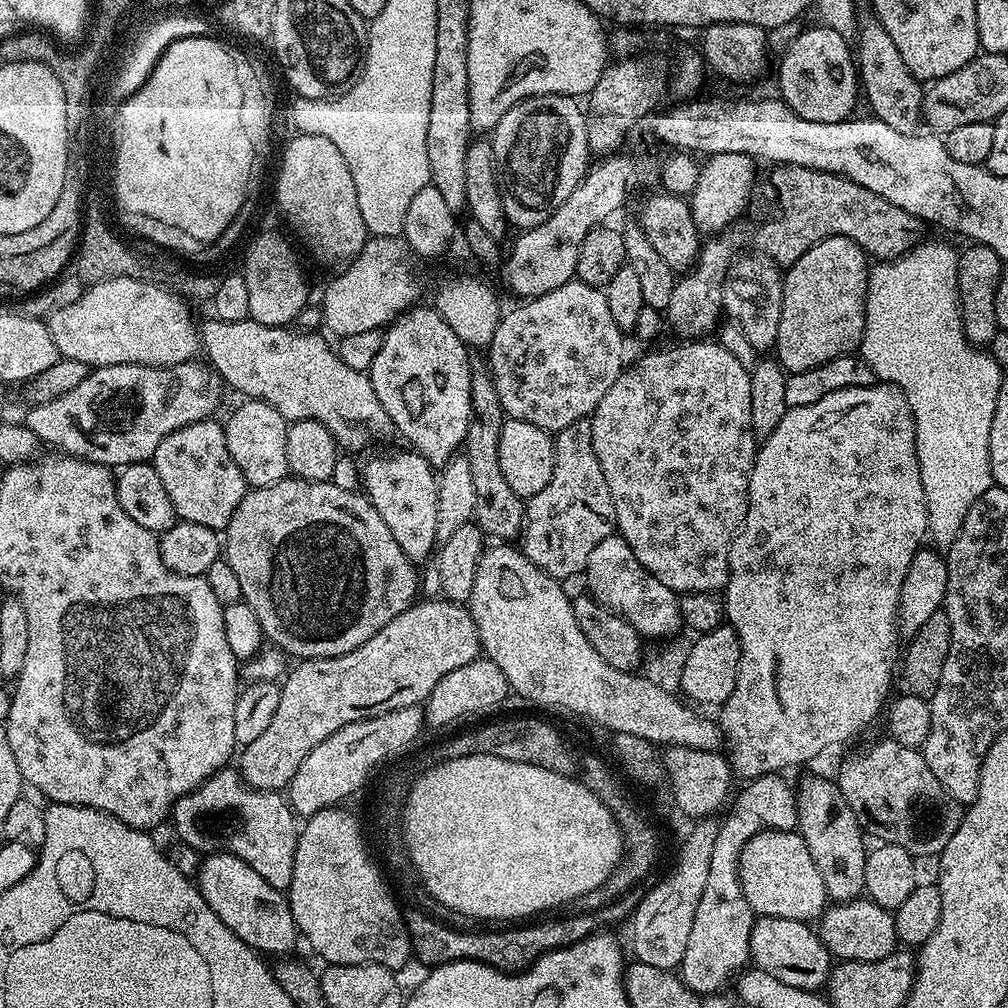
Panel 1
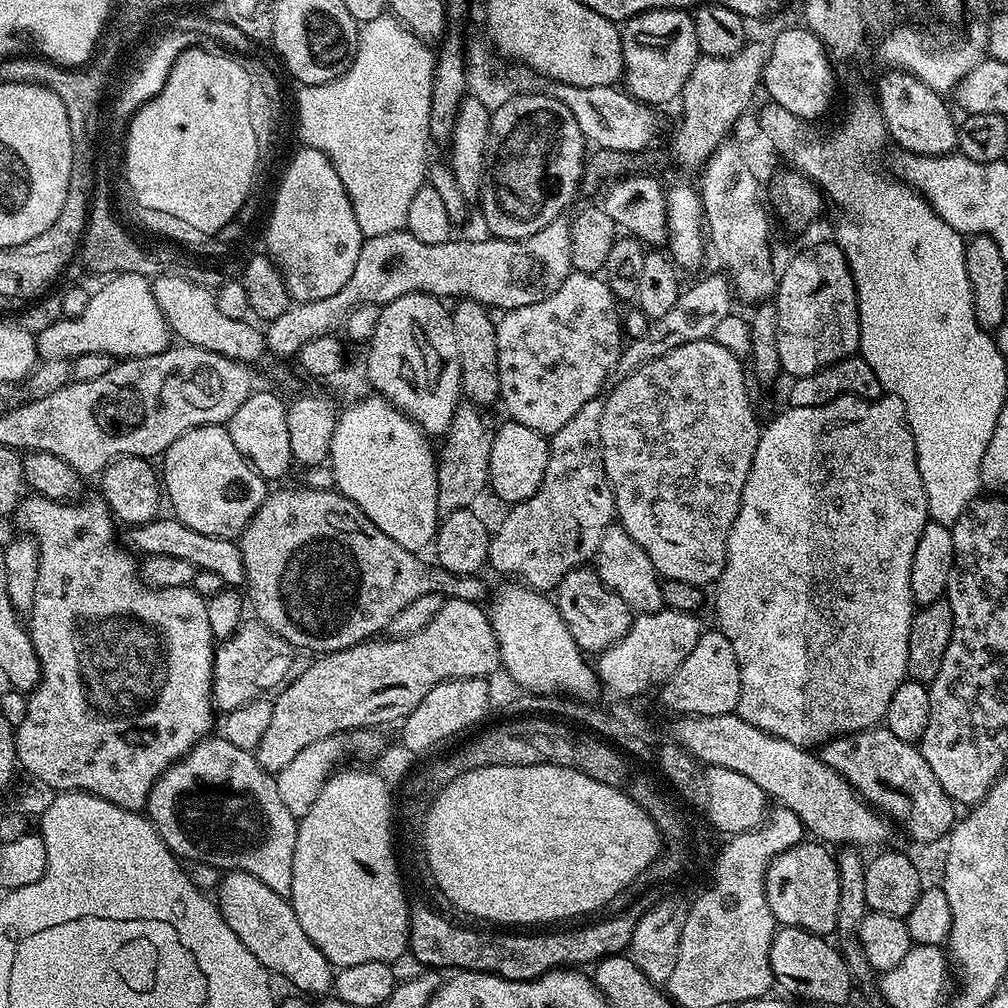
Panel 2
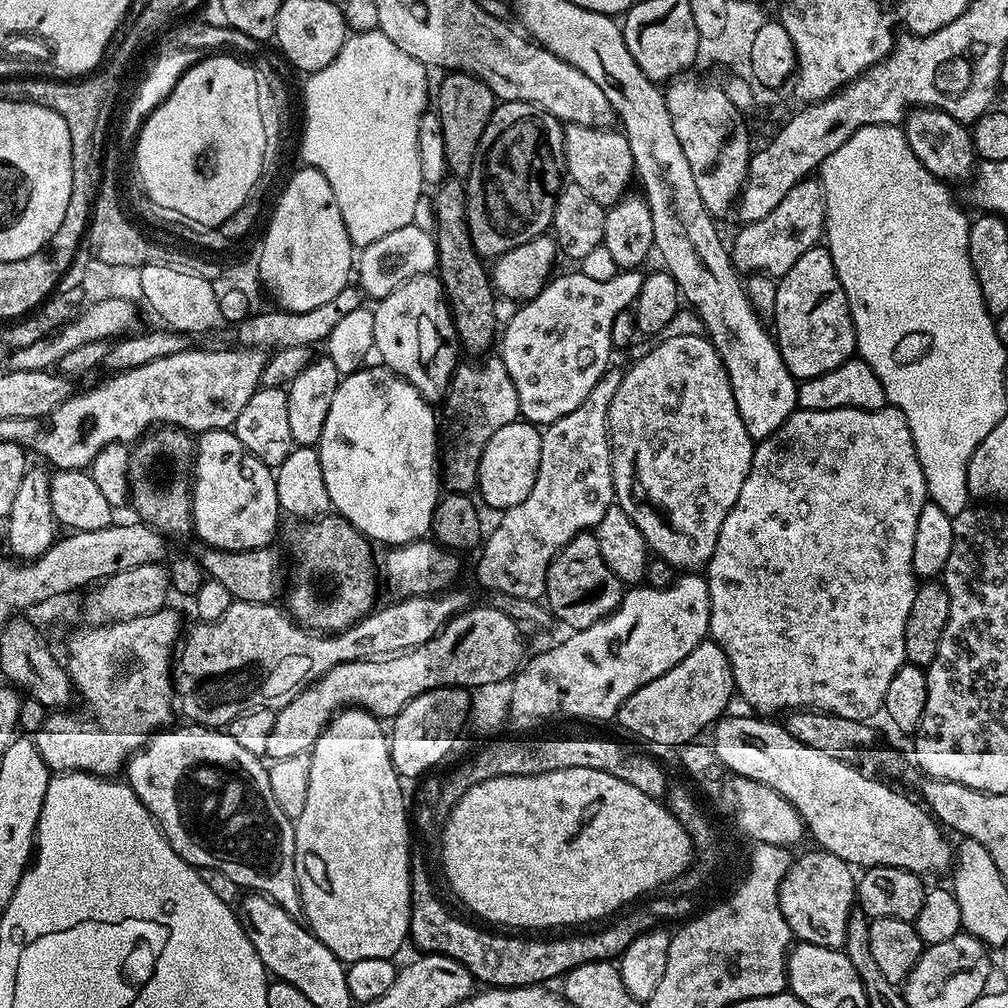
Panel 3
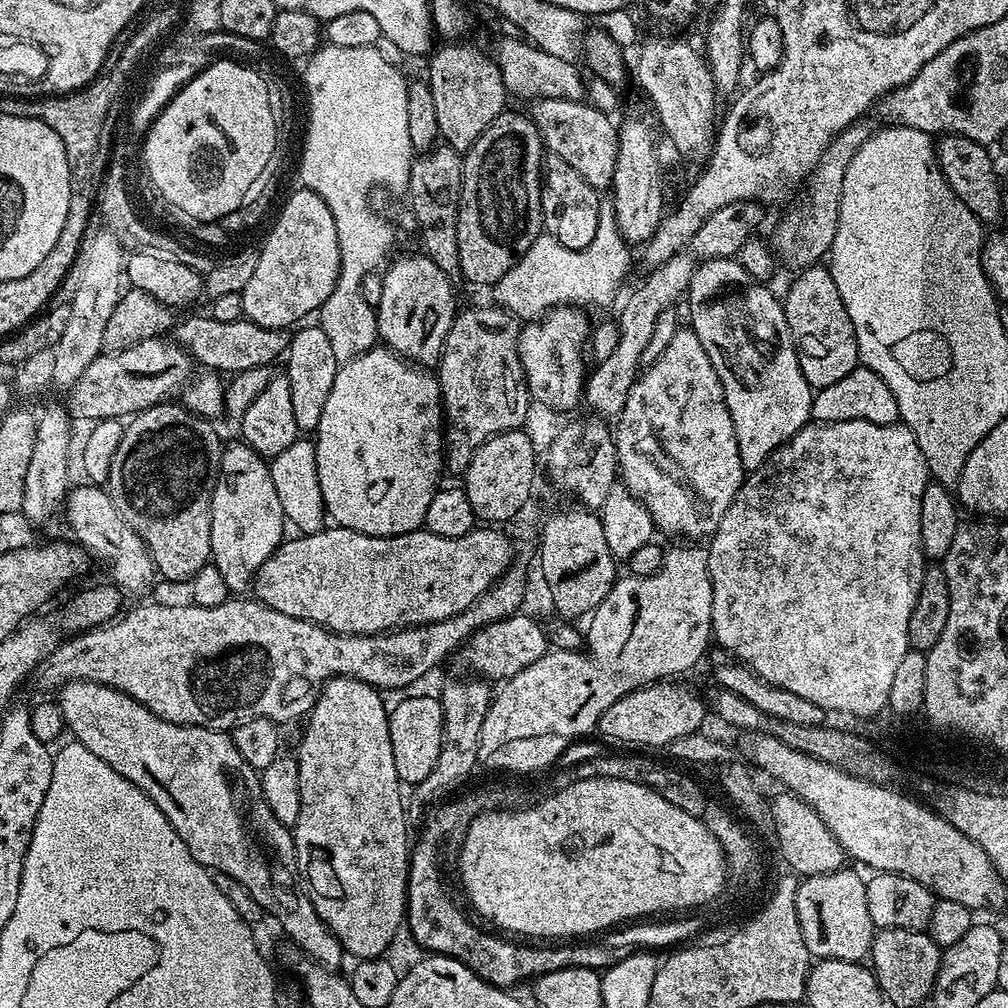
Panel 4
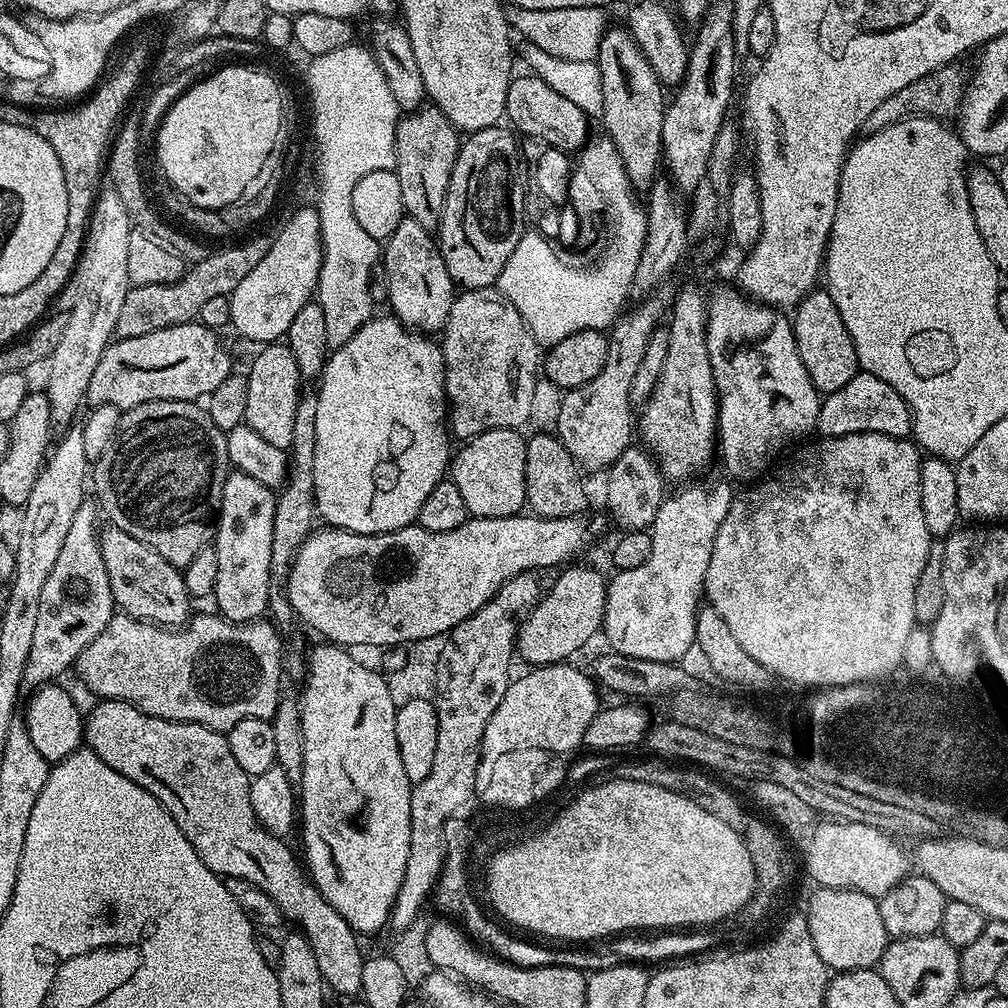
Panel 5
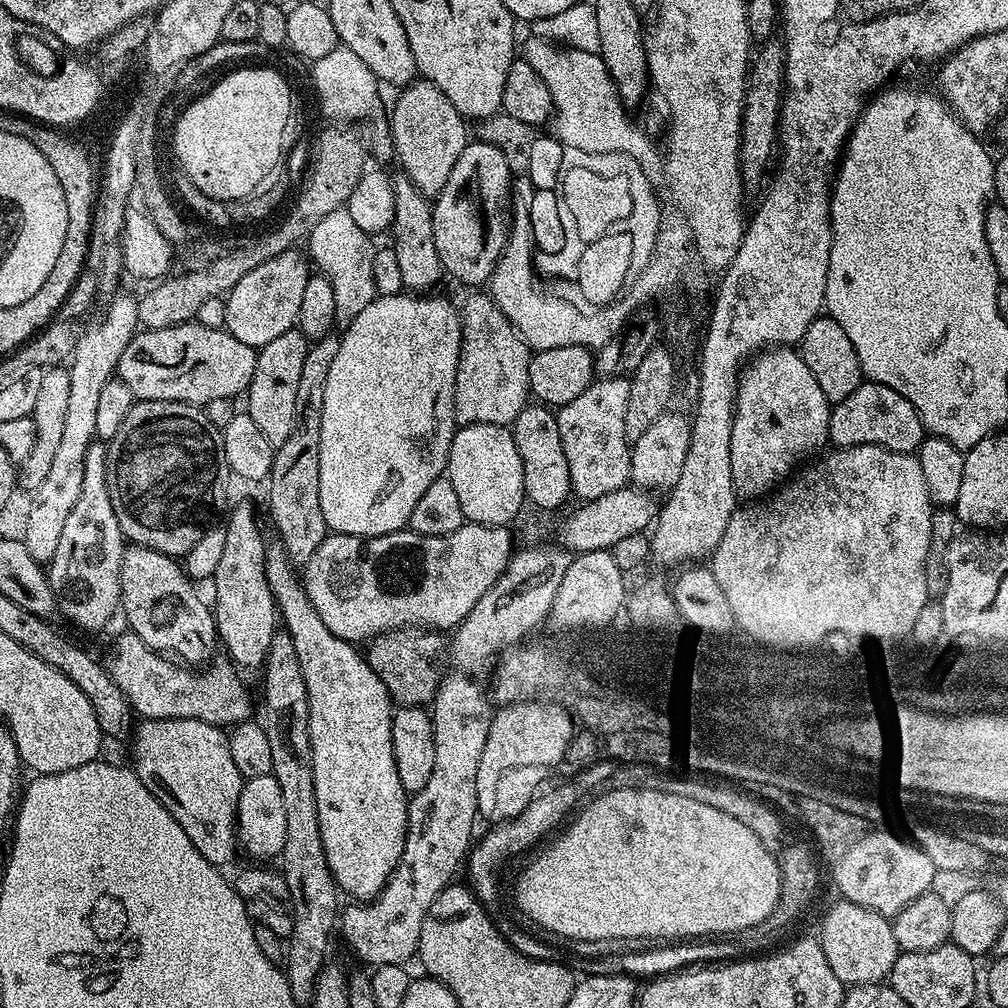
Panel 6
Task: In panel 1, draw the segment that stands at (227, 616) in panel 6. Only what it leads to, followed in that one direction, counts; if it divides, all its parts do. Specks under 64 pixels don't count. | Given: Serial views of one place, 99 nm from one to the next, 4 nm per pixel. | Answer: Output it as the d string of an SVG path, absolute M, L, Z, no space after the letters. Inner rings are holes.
M216 418L199 420L190 426L182 426L182 430L174 430L174 434L166 434L162 442L158 442L158 450L154 450L150 461L158 470L158 478L162 478L162 486L166 486L166 494L170 494L170 502L174 506L180 520L198 522L198 526L210 526L217 530L228 527L234 510L238 510L238 502L250 491L244 481L242 470L230 458L230 450L226 446L224 424Z

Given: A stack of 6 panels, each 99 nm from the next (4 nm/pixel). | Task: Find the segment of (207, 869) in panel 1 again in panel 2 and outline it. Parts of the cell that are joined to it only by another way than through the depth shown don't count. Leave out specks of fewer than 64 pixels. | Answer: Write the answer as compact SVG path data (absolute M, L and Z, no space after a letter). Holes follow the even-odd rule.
M235 870L221 879L218 895L218 907L226 926L238 934L242 946L246 946L246 950L250 950L250 954L254 954L254 958L258 958L273 977L289 980L297 993L309 997L320 998L333 991L334 965L324 957L322 950L318 950L318 946L314 946L314 942L310 942L310 938L306 938L306 930L302 930L298 914L294 914L285 897L270 890L270 886L254 878L254 874Z

